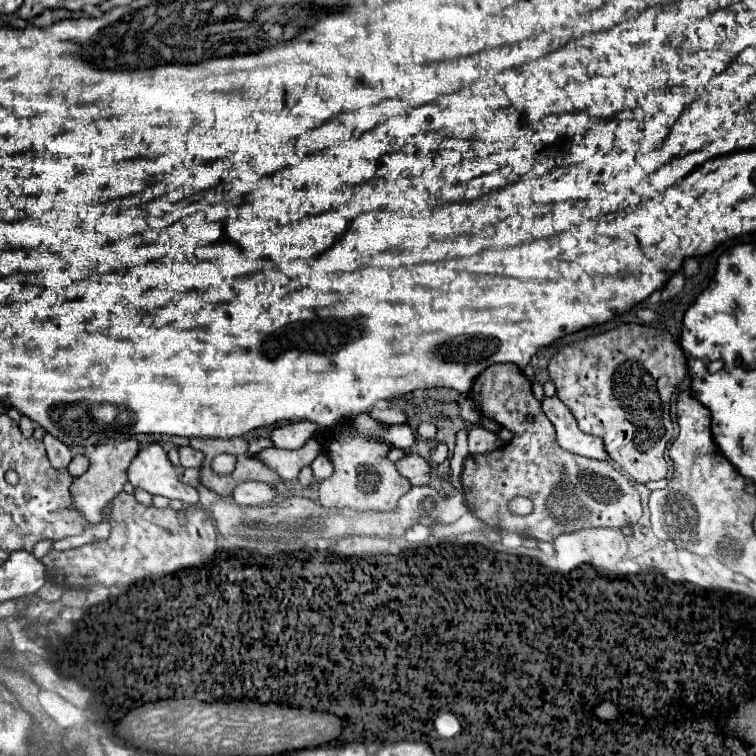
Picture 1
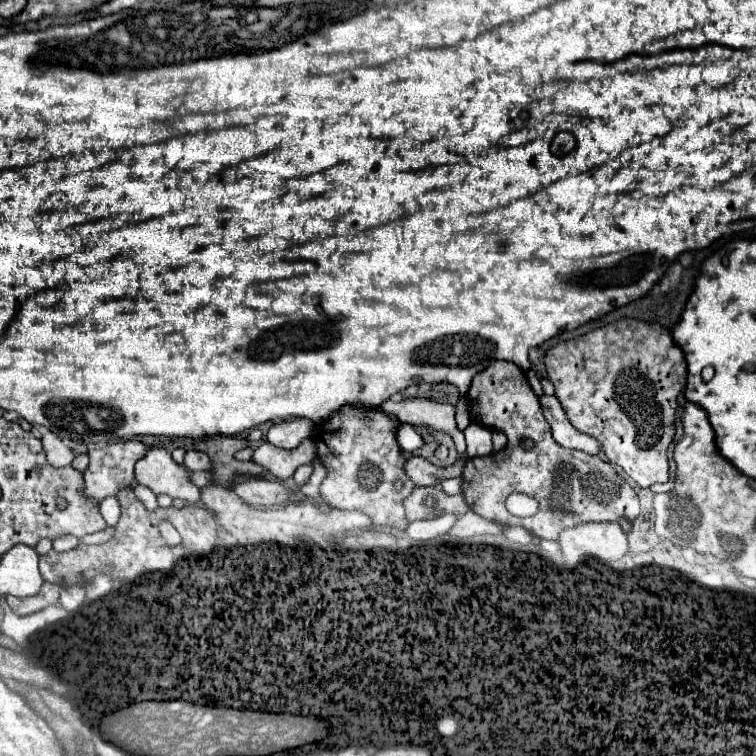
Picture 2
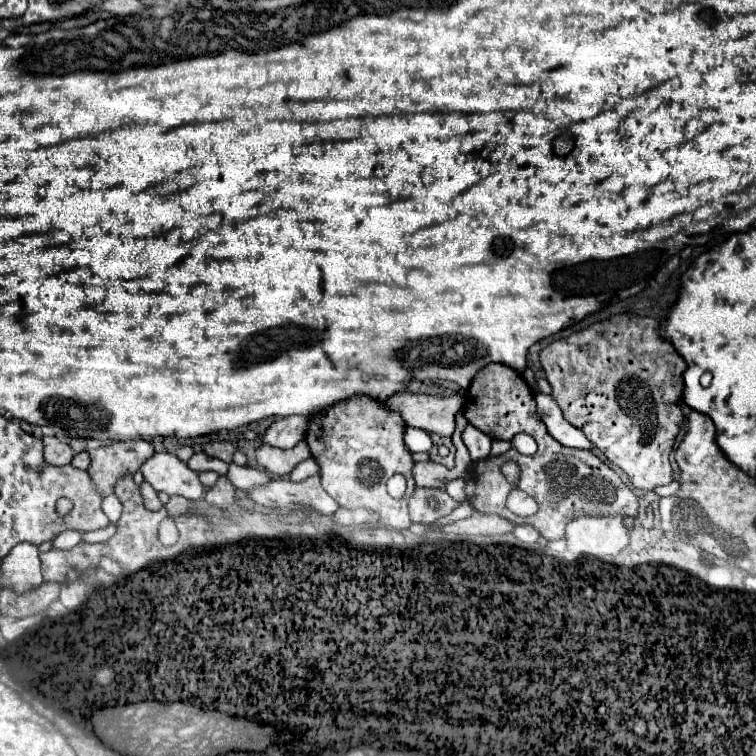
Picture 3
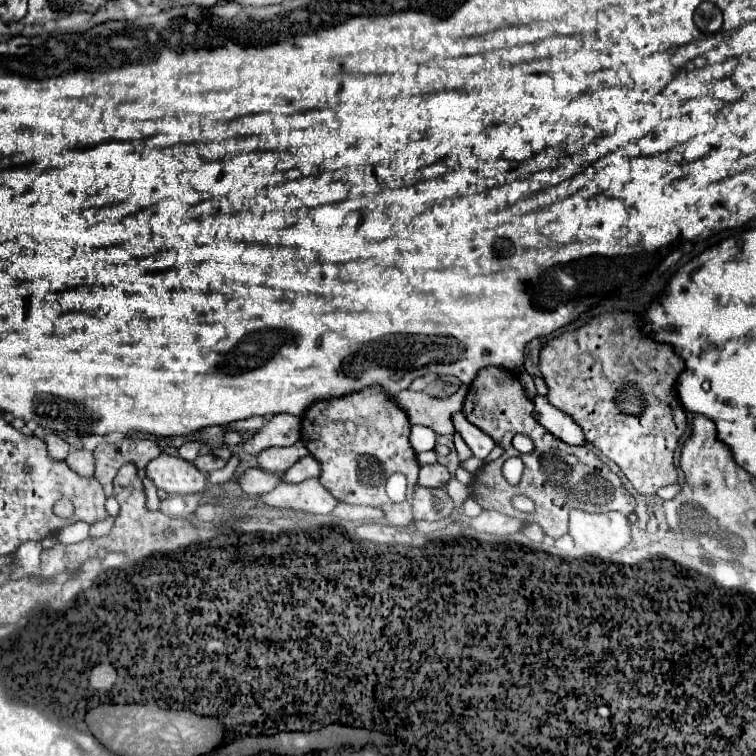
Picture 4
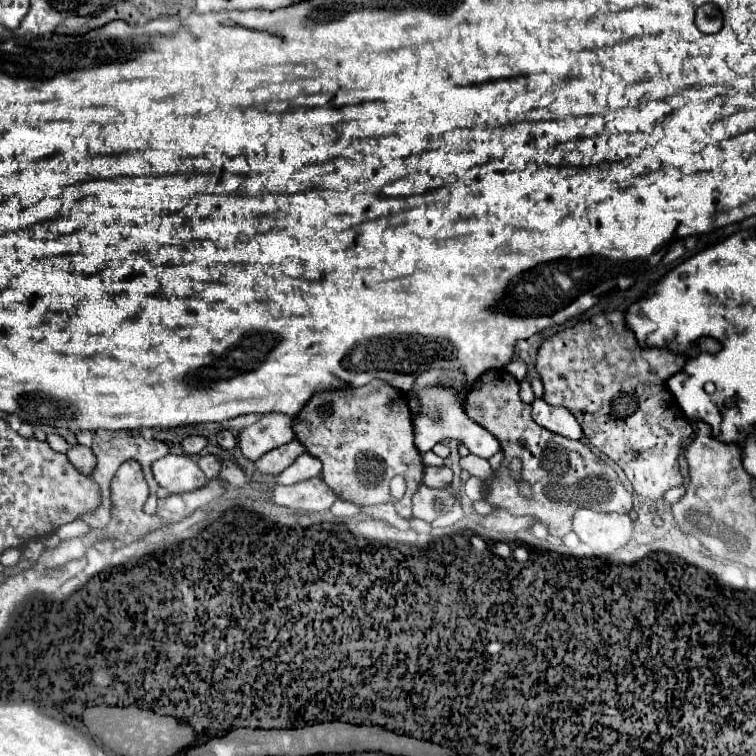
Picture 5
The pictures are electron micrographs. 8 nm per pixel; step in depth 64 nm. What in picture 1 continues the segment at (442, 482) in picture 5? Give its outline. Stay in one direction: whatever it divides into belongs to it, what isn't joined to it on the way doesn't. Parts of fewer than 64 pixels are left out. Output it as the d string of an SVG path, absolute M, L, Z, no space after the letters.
M406 454L402 460L396 462L398 472L408 478L414 486L424 486L430 484L432 478L432 466L418 454Z

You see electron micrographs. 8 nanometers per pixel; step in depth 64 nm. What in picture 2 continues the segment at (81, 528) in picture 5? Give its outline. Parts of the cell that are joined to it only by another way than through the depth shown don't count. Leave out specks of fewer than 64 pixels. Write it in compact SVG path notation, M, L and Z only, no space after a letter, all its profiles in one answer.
M60 536L60 538L54 540L54 548L56 548L58 552L70 550L70 548L74 548L74 546L78 546L78 544L80 544L80 540L78 540L76 536Z

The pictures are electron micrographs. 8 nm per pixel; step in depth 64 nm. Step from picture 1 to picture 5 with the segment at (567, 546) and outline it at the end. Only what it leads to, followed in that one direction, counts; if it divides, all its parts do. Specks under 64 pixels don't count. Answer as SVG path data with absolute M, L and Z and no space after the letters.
M578 510L574 516L574 532L582 542L594 548L596 556L612 554L632 538L634 522L628 514Z

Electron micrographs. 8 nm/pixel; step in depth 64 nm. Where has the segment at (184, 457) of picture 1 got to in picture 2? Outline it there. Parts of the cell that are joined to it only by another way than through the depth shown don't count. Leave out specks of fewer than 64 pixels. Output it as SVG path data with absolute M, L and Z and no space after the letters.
M188 450L188 452L186 452L186 458L184 458L184 466L186 466L190 472L196 472L196 470L212 470L212 460L210 460L208 454L204 454L204 452Z

